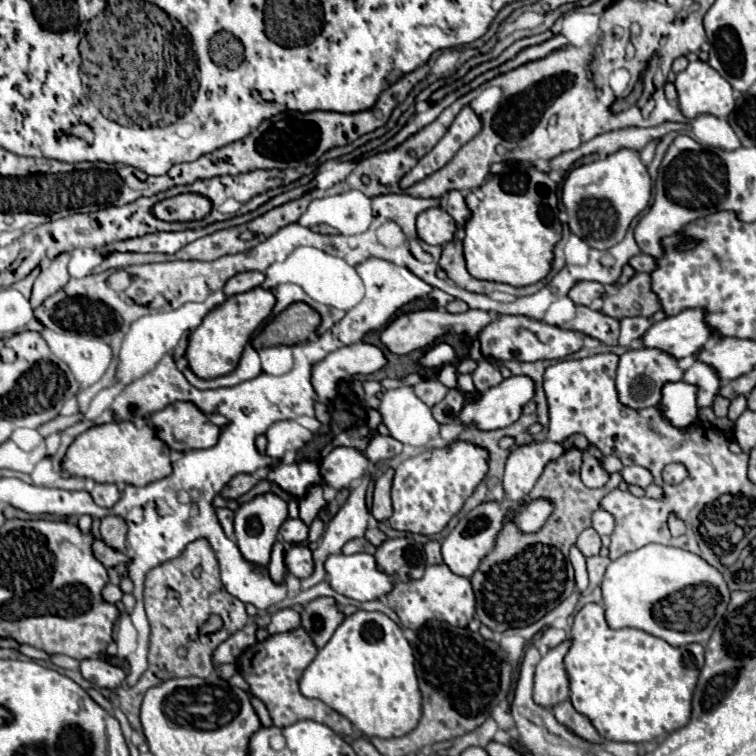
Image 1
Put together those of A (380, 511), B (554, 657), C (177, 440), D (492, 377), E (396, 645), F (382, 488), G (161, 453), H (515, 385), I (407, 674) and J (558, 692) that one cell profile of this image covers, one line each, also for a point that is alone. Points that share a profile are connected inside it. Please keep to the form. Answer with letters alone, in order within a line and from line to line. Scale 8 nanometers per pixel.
A F
B J
C
D
E I
G
H

